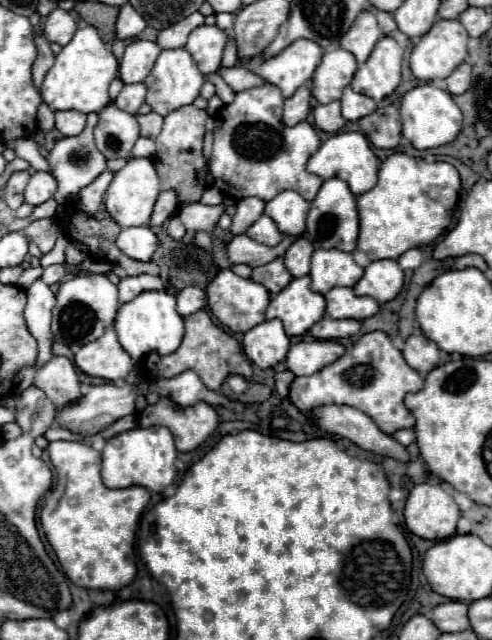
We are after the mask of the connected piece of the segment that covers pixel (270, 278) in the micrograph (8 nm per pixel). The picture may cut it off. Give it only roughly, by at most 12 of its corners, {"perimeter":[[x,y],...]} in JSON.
{"perimeter":[[282,260],[252,268],[250,280],[278,294],[292,280]]}

